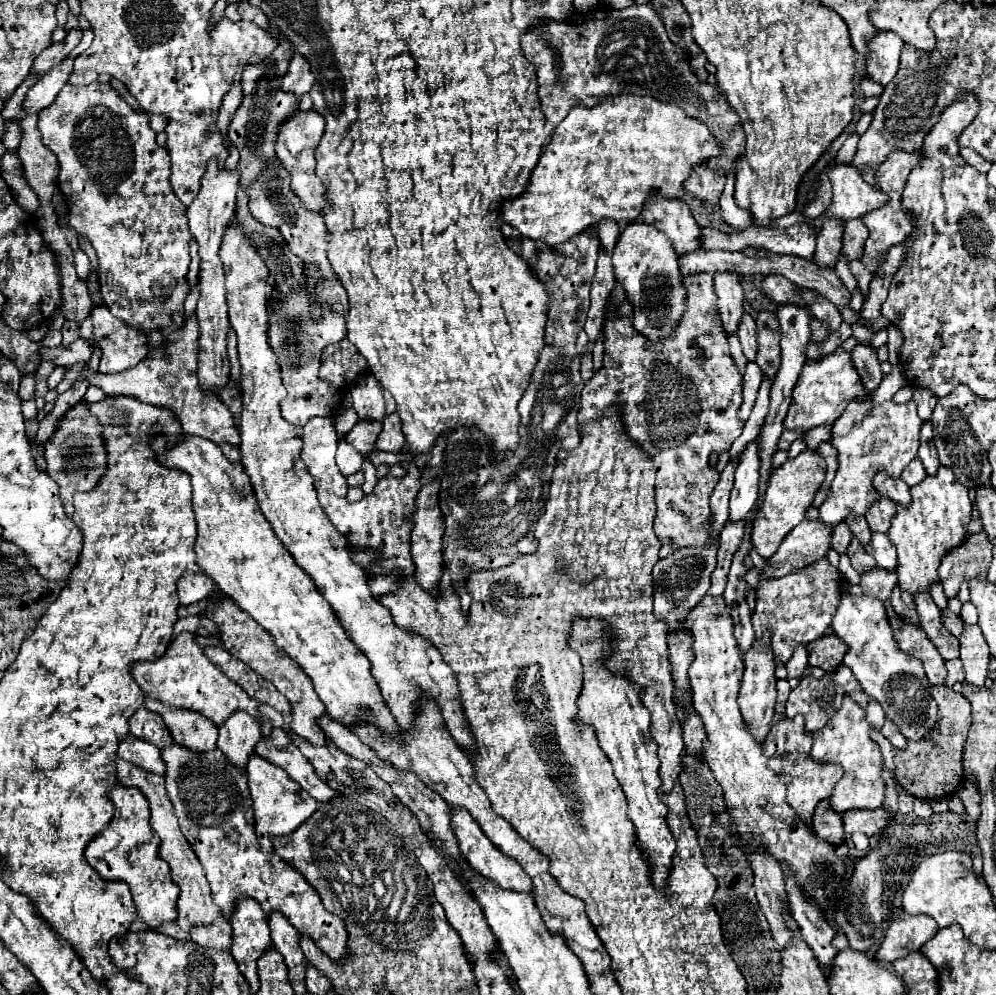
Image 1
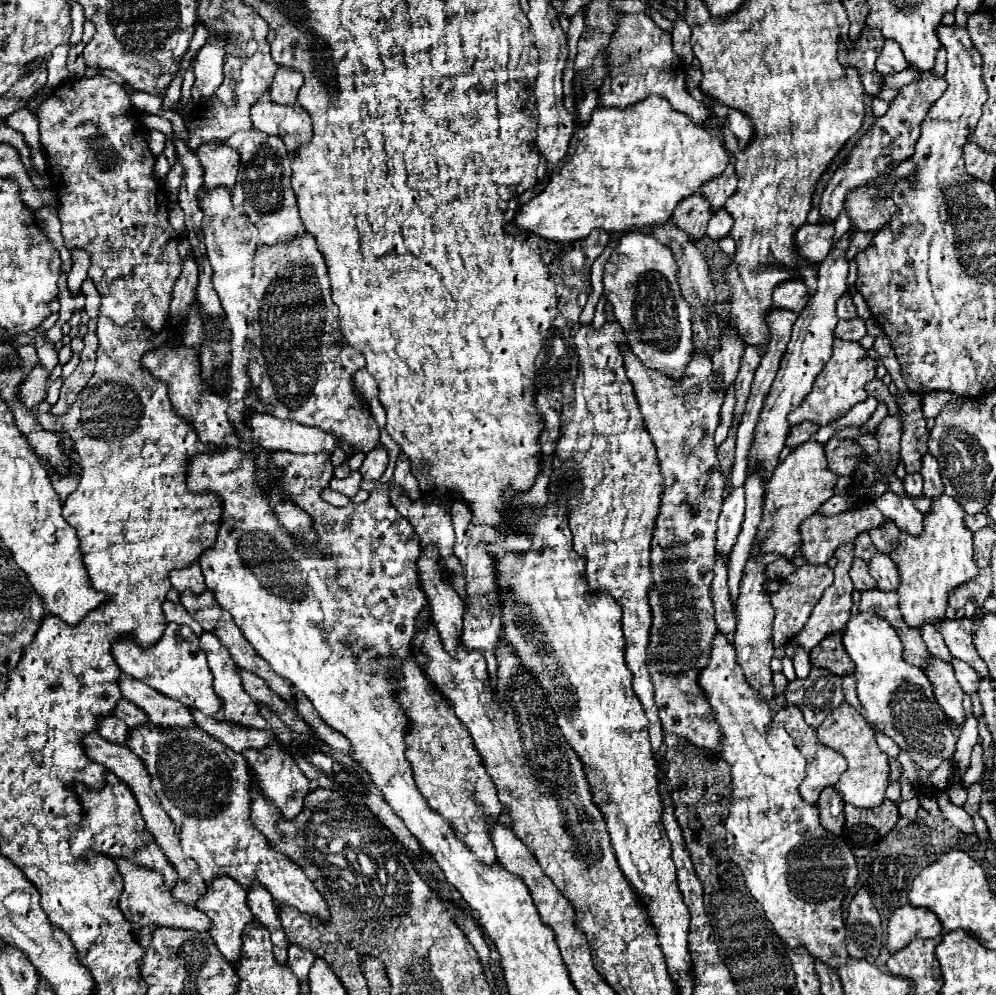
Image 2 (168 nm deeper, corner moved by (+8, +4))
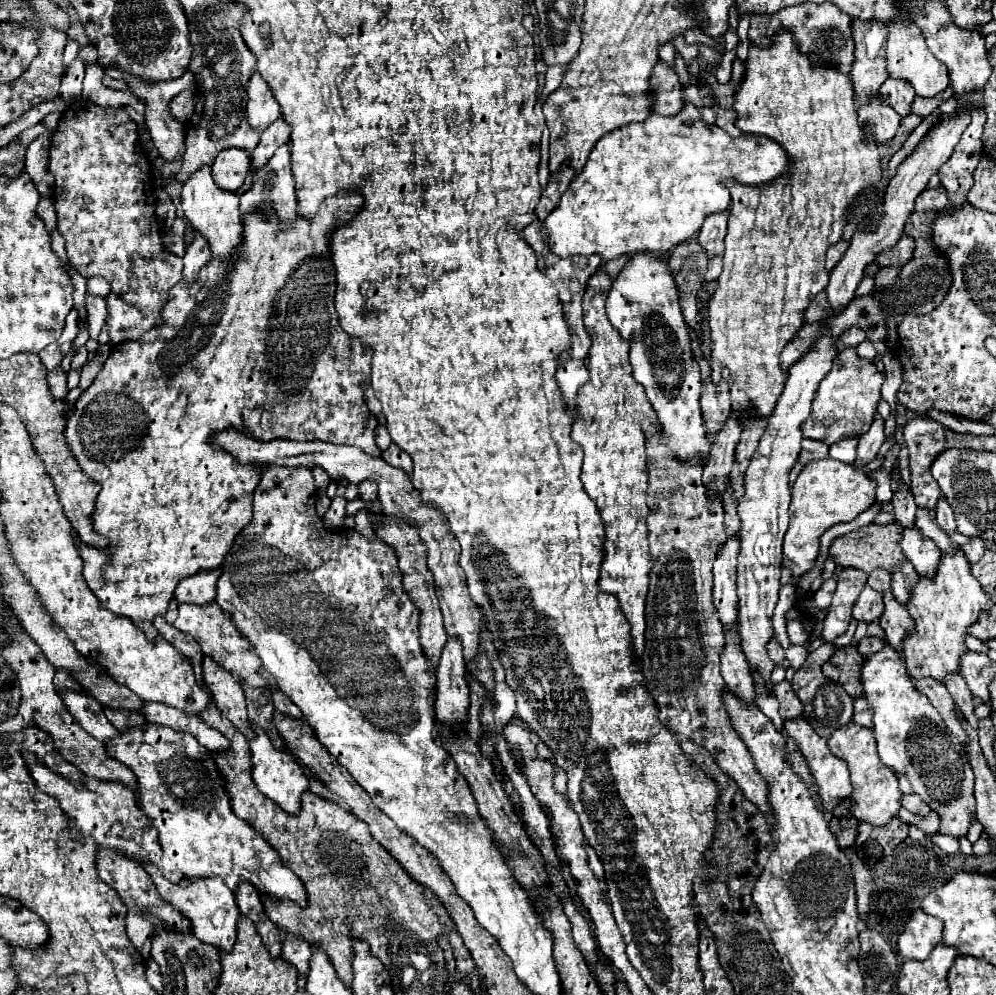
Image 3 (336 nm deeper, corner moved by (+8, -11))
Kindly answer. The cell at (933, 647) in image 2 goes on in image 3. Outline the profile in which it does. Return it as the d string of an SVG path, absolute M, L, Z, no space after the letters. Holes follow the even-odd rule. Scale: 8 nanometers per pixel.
M948 675L946 677L946 687L956 701L956 705L962 709L962 715L968 719L968 723L978 729L978 717L974 715L974 703L972 703L972 693L964 681L962 675Z

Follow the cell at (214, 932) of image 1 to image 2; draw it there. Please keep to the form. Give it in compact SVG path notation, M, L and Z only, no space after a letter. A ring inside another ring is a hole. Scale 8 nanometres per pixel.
M118 860L116 864L124 878L124 892L122 892L118 904L120 904L122 914L130 922L134 922L138 926L158 924L158 926L178 928L178 930L196 930L196 932L210 930L210 918L204 912L200 912L198 908L174 900L172 892L166 892L166 888L162 888L162 876L158 876L156 872L146 872L146 868L134 868L134 864L122 864L122 860Z

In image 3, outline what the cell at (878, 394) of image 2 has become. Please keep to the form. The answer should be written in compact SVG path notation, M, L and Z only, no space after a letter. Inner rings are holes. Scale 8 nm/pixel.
M902 483L902 489L894 495L892 505L894 505L896 523L904 529L912 529L914 521L916 521L916 503L914 503L914 499L904 483Z

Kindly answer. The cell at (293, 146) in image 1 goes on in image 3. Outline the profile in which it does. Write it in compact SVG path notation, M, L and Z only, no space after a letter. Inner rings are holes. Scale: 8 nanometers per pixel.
M258 71L252 73L246 93L248 93L248 103L246 103L248 123L252 125L252 129L262 133L276 119L274 93L270 91L268 83L262 79L262 75Z

